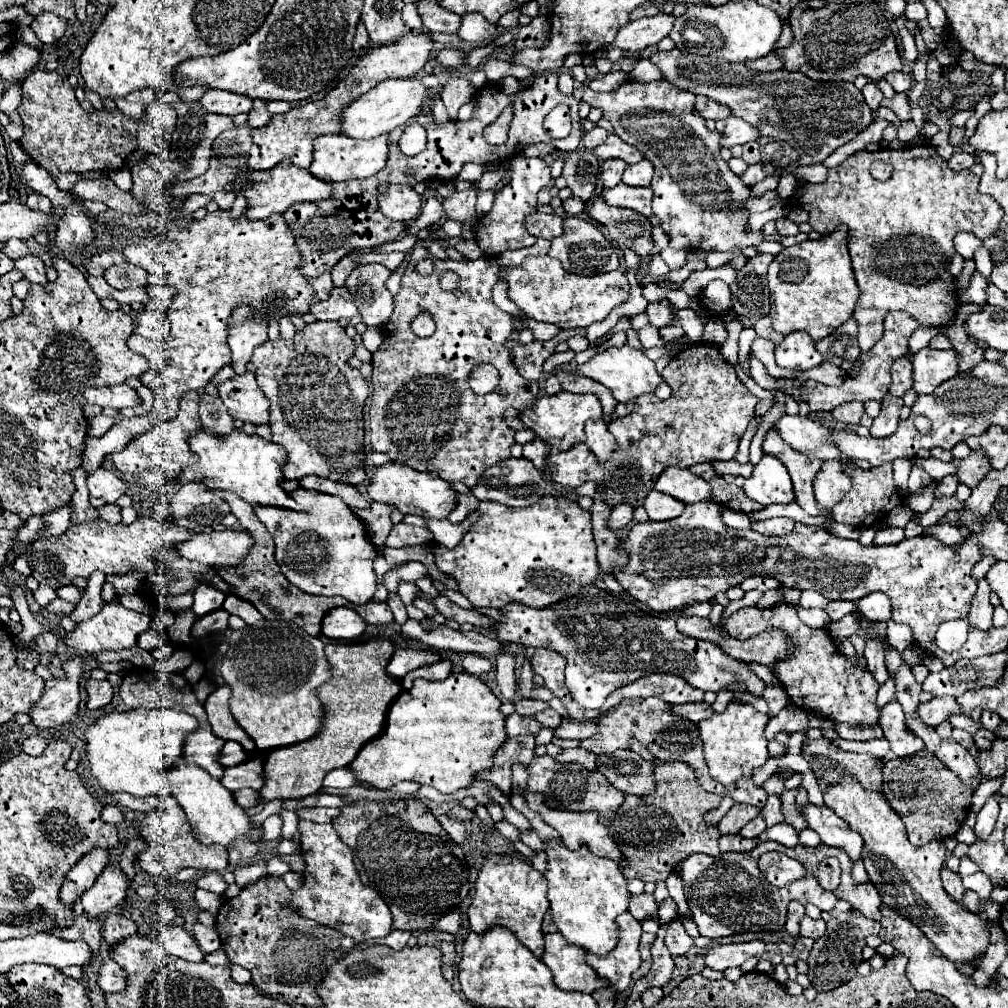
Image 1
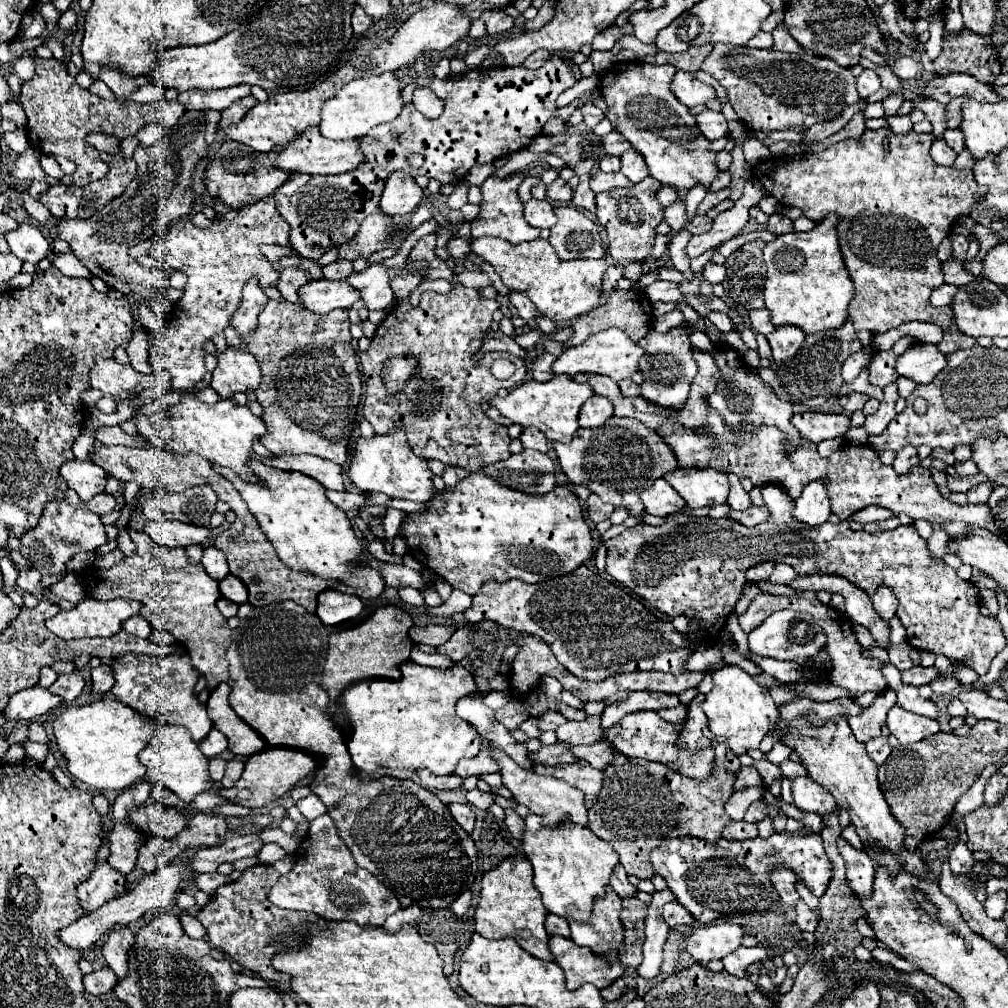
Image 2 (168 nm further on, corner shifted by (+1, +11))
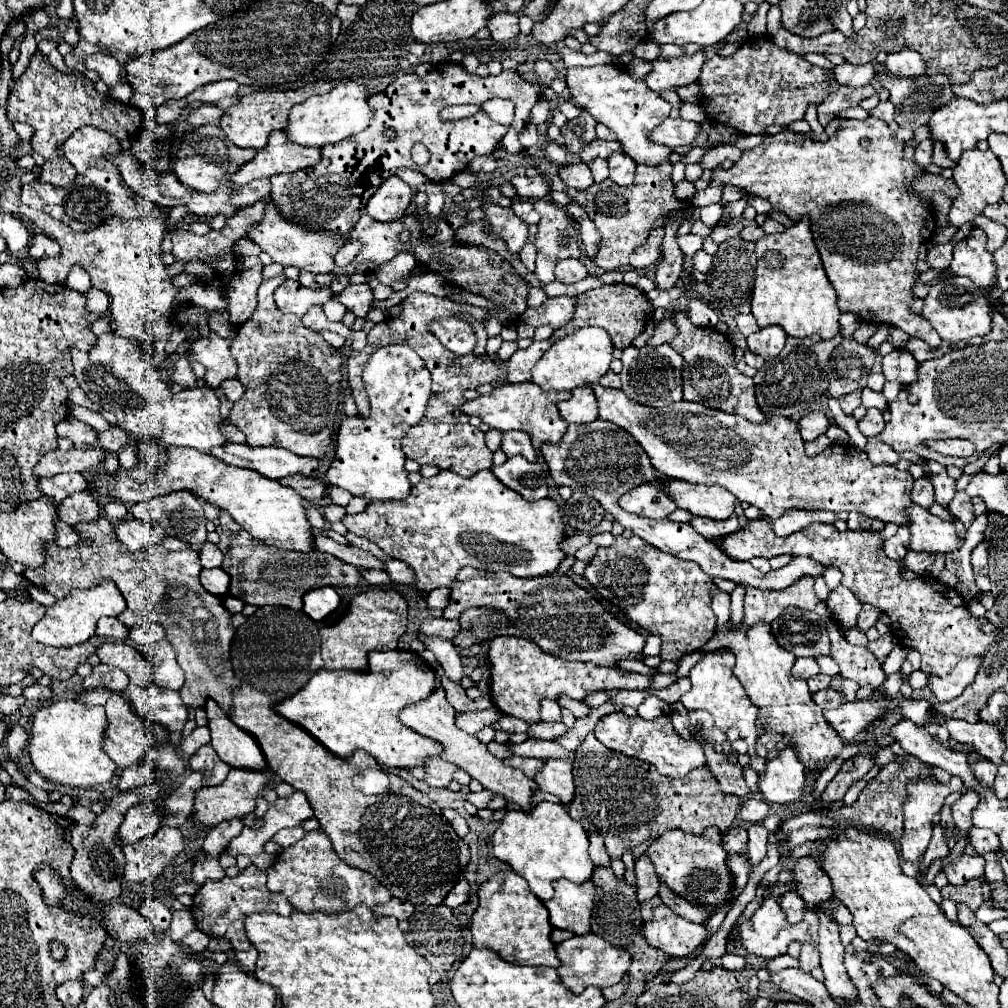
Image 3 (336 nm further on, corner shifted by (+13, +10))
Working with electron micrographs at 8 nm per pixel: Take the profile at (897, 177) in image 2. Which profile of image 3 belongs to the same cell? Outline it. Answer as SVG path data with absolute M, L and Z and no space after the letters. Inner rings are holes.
M872 116L866 120L842 120L836 134L820 142L812 138L802 138L790 128L784 128L780 134L762 140L762 144L758 144L756 148L744 150L740 160L734 162L728 170L716 166L712 170L710 186L698 192L692 198L692 204L694 206L720 204L724 186L736 186L752 196L766 198L774 210L780 210L794 222L798 222L802 216L808 216L826 276L836 288L840 310L854 312L864 322L896 326L906 334L924 340L928 346L940 348L942 344L940 336L932 330L932 326L928 326L928 322L924 322L922 316L910 314L908 306L914 300L912 286L918 280L918 272L914 268L918 260L916 252L920 244L926 242L936 228L934 214L928 208L924 208L920 200L922 198L932 200L936 192L944 192L946 196L954 198L958 194L958 188L952 180L944 180L942 176L928 174L918 164L904 160L902 150L904 150L904 142L896 142L888 124ZM864 140L868 140L866 146L862 146ZM916 170L920 170L920 180L916 178ZM904 178L912 180L916 194L908 194L904 186Z

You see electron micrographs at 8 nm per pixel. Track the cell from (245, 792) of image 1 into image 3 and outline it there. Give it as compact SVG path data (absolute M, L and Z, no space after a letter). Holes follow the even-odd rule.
M206 744L196 754L190 756L188 770L200 772L204 786L216 786L216 784L224 782L224 778L230 772L230 766L218 758L218 754L214 752L214 748L210 744Z

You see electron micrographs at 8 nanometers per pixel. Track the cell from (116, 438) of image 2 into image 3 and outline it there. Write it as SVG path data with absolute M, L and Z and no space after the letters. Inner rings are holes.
M66 418L66 420L58 422L56 424L56 432L58 432L58 436L72 440L80 448L86 448L86 446L88 448L99 448L95 447L96 440L98 440L98 436L96 436L98 432L92 426L80 422L76 418Z

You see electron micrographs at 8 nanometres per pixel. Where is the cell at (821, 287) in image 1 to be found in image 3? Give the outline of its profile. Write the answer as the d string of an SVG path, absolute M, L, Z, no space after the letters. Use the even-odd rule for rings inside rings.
M802 218L780 234L766 234L756 242L756 256L758 262L754 272L752 314L760 328L778 324L788 336L804 338L818 334L822 340L830 340L840 332L836 292L822 268L808 218Z

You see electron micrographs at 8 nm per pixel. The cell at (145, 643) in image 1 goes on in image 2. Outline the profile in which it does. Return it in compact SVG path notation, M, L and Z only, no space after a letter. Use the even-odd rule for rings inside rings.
M136 615L136 617L130 617L126 623L124 623L124 631L130 633L130 635L136 635L136 637L142 637L142 639L150 639L150 633L152 633L152 625Z

